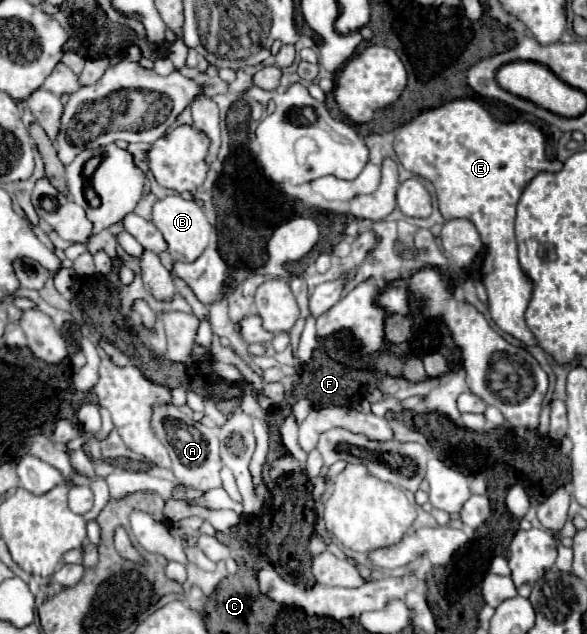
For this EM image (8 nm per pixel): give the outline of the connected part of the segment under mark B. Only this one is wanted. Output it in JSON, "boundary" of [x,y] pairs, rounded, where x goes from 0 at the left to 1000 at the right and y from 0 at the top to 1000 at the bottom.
{"boundary":[[[293,306],[266,315],[259,328],[259,350],[276,366],[290,404],[303,413],[330,413],[351,394],[358,372],[365,366],[365,356],[358,353],[344,328],[330,315],[313,315],[307,306]]]}

